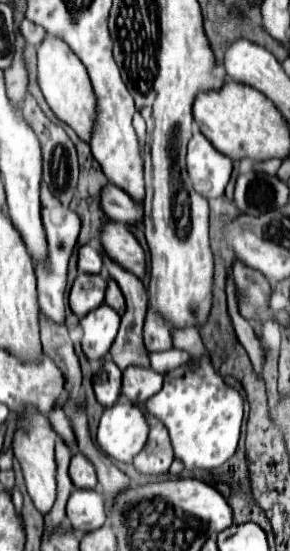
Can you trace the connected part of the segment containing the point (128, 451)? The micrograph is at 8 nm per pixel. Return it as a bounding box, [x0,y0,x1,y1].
[98,401,150,463]

